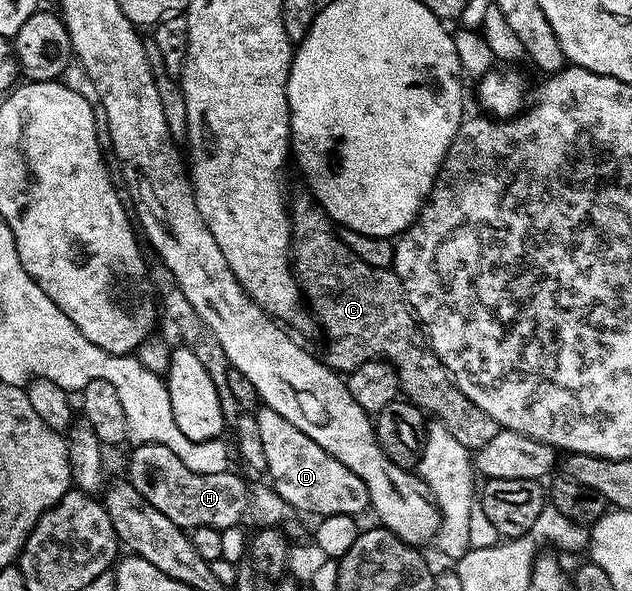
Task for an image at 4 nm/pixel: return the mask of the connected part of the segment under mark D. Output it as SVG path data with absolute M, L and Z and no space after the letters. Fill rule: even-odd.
M266 408L254 411L258 430L261 432L262 447L265 448L265 459L268 460L266 473L271 474L270 485L296 510L314 516L328 514L358 515L362 506L368 505L367 485L360 480L341 460L329 456L325 448L317 448L305 432L293 428L285 416Z

